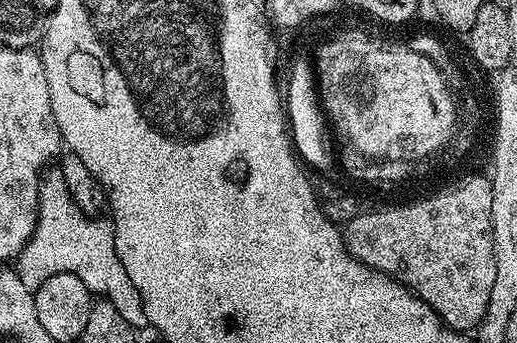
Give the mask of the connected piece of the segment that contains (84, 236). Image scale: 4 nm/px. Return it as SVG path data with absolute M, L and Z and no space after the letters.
M44 173L41 179L39 219L35 225L35 236L23 245L17 259L17 273L21 284L34 292L51 276L73 273L84 281L85 288L92 295L105 296L106 301L111 302L113 308L121 312L121 316L125 316L131 327L146 327L148 320L145 304L141 304L141 296L133 286L133 280L129 280L125 264L121 264L117 256L114 229L106 221L98 222L98 217L84 214L70 194L62 173L51 173Z

